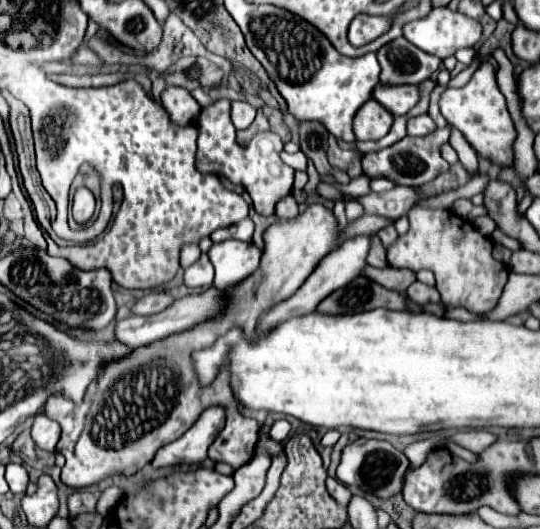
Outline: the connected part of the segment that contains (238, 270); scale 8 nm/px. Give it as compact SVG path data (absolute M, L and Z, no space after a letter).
M224 240L210 248L210 260L216 268L214 286L228 288L248 278L260 266L262 252L252 242Z

